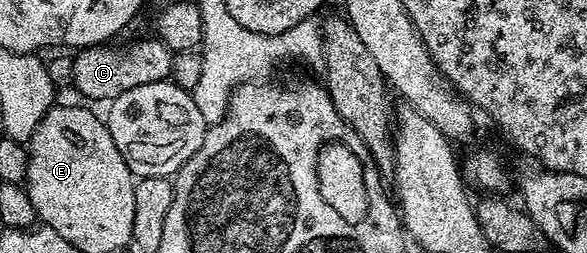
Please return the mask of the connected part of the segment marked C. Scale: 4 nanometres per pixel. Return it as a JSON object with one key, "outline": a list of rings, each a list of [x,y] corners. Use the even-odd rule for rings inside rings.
{"outline":[[[150,37],[150,42],[141,42],[134,50],[120,50],[117,44],[87,46],[76,51],[73,58],[73,86],[85,98],[93,102],[108,103],[131,88],[143,84],[164,82],[173,73],[174,51],[167,48],[160,38]]]}

